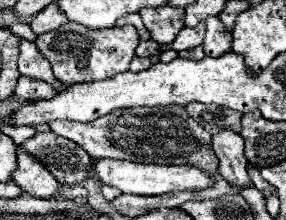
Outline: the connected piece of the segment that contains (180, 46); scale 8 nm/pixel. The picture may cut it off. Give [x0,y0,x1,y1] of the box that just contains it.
[151,22,205,64]

